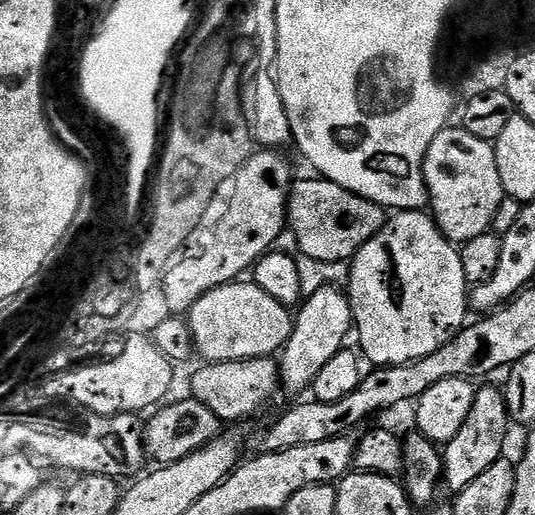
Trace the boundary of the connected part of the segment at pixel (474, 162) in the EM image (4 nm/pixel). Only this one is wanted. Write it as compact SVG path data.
M446 127L431 143L425 156L425 190L429 192L428 208L441 234L451 242L464 243L493 228L495 211L504 199L495 167L495 151L490 142L475 139L464 127Z

